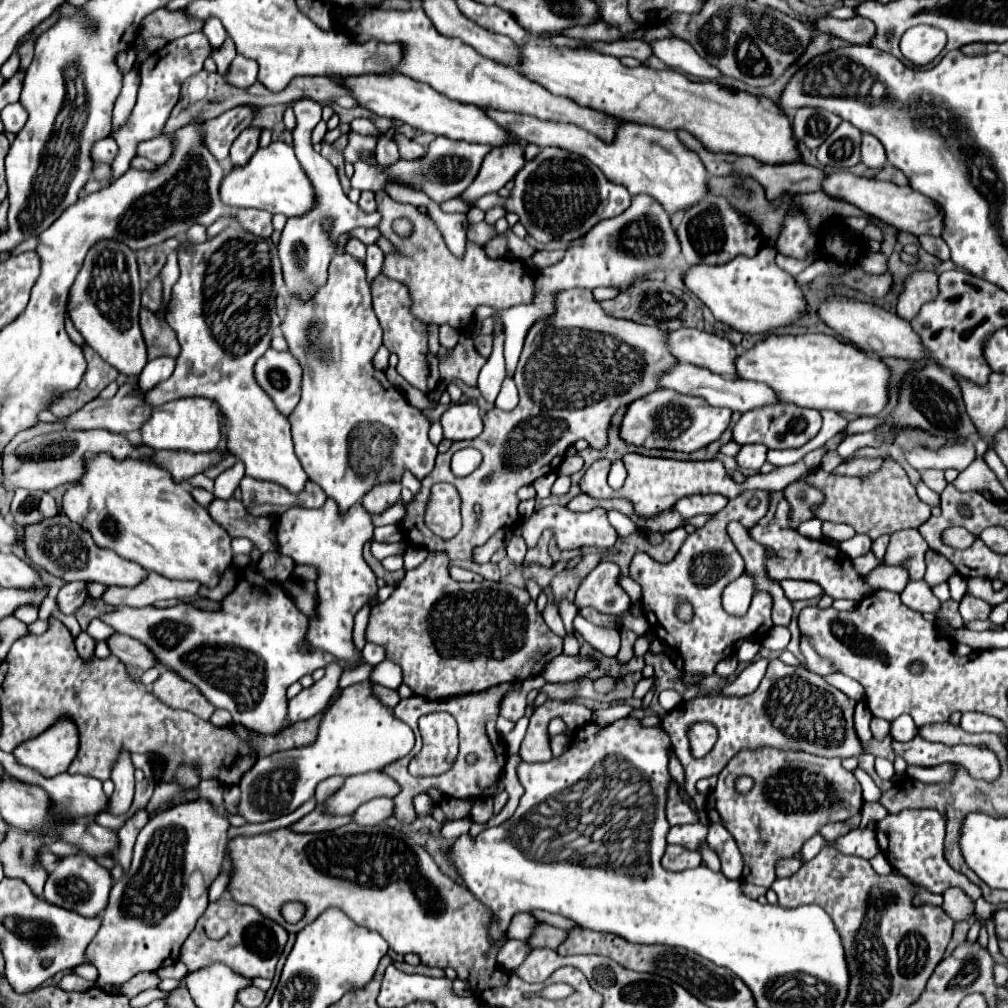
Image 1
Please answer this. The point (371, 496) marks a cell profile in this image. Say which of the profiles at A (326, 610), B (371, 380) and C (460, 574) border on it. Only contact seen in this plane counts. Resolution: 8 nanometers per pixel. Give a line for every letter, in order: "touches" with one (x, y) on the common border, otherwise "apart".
A: touches (365, 508)
B: touches (378, 483)
C: apart

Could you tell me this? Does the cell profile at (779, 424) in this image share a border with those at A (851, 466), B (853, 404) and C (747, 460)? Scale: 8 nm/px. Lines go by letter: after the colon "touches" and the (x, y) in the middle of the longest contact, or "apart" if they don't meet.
A: apart
B: touches (798, 405)
C: touches (756, 443)

